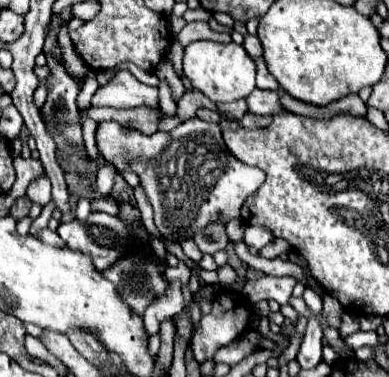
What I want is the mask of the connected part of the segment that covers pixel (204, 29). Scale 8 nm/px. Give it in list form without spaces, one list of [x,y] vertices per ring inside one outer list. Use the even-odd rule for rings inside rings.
[[[207,22],[188,23],[178,34],[174,36],[183,48],[191,42],[197,40],[213,40],[220,43],[229,43],[232,41],[230,33],[214,32]]]

